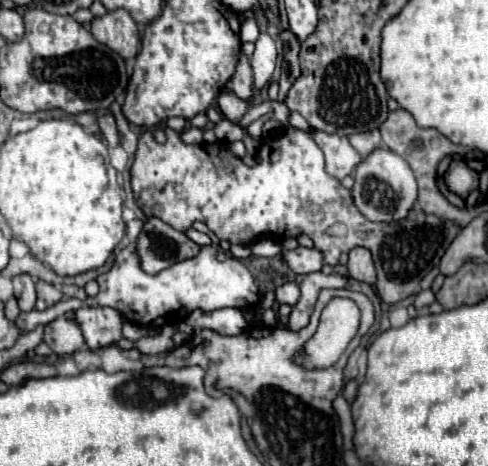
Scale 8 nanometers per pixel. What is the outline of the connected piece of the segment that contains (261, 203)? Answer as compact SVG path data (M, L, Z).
M284 126L264 136L256 154L258 162L252 168L246 166L234 154L230 154L224 144L186 146L184 142L180 142L180 136L170 128L166 128L166 136L168 140L164 144L158 144L152 138L152 132L144 132L138 142L138 150L136 150L138 156L134 156L134 162L130 168L134 198L148 218L156 216L182 232L186 232L194 222L200 220L220 240L228 240L230 244L250 244L260 236L282 240L282 238L298 238L300 234L306 234L312 238L314 246L322 252L324 264L328 266L338 266L340 252L350 252L356 246L368 248L372 252L376 274L378 274L376 290L386 304L396 304L406 300L410 294L416 294L420 288L420 280L434 266L440 264L442 254L456 238L458 226L454 222L440 220L438 216L424 214L422 210L412 210L408 218L400 220L398 224L366 220L354 206L352 192L346 190L338 178L326 172L324 154L320 146L314 142L314 138L310 138L308 132L298 130L294 126Z

